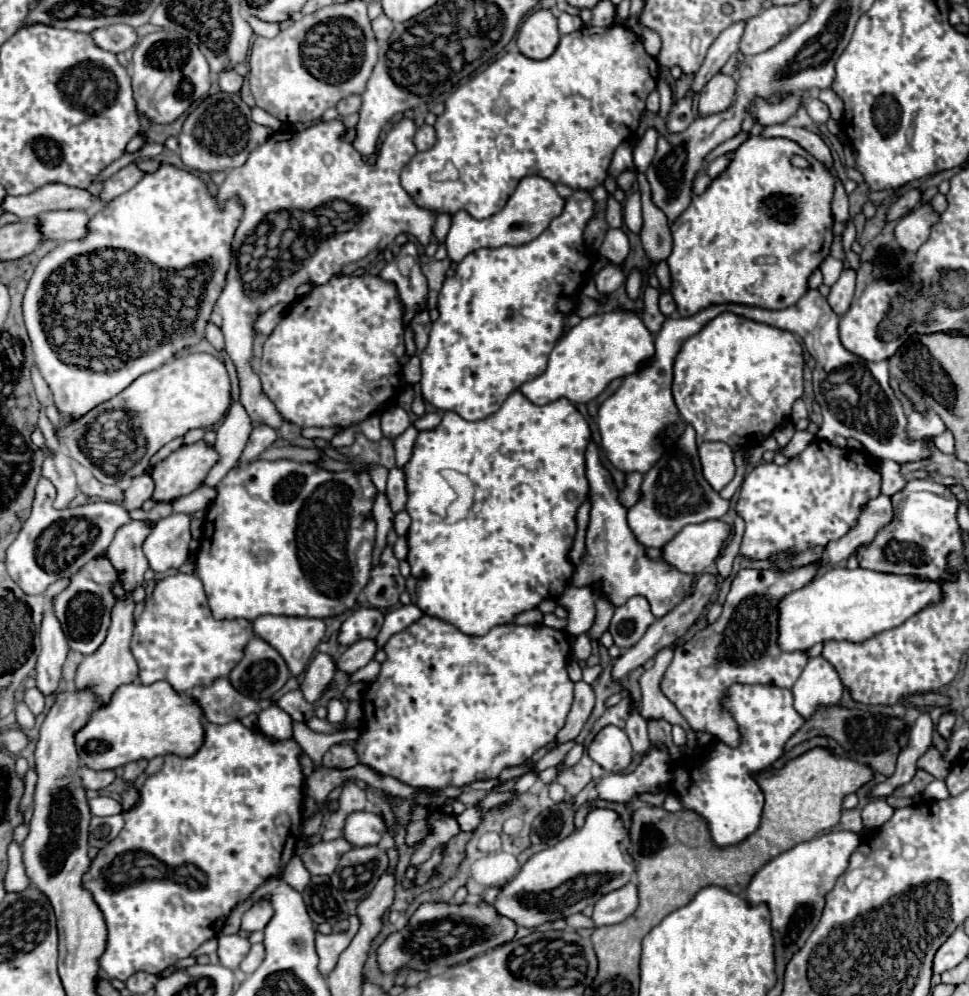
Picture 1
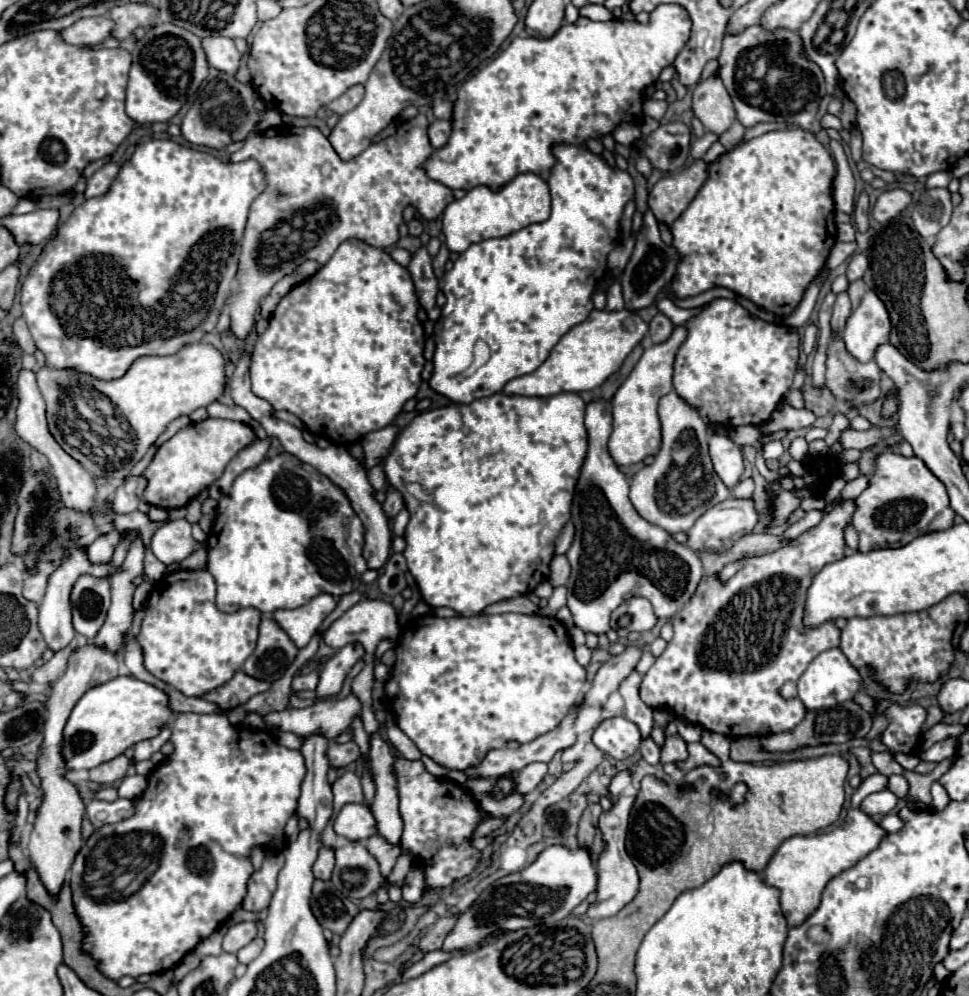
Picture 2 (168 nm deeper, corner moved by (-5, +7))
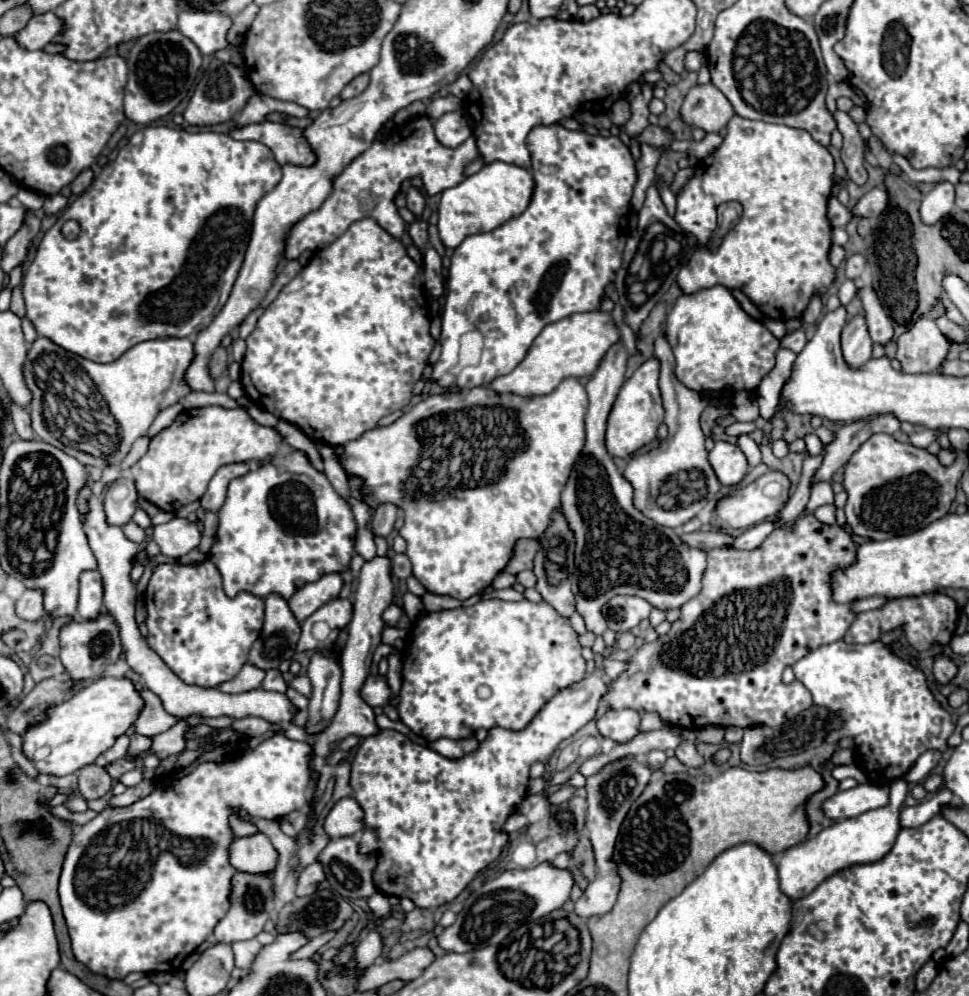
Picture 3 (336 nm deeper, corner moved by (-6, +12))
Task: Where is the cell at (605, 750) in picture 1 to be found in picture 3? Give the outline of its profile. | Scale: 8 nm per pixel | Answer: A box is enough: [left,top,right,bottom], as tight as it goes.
[597,708,641,742]

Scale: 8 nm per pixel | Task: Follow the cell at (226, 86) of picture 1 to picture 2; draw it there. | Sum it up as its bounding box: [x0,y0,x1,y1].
[202,37,240,75]

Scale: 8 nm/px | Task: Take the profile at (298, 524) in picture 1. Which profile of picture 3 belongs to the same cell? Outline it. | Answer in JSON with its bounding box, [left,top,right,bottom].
[209,464,353,598]

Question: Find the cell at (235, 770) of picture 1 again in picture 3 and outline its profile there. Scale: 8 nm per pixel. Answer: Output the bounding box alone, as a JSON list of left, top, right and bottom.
[59,734,313,980]

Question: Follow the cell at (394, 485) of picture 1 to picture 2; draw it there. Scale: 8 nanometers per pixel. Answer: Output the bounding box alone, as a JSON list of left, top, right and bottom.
[382,487,404,517]

